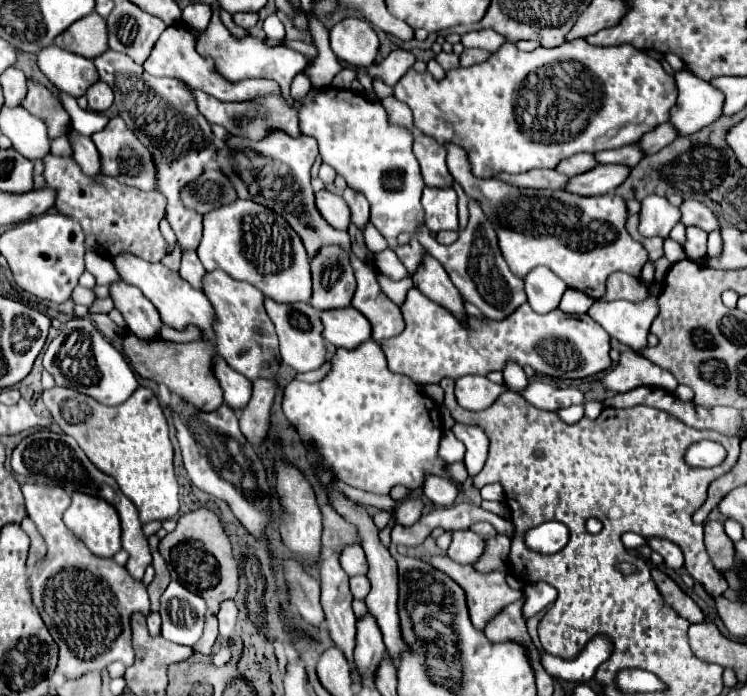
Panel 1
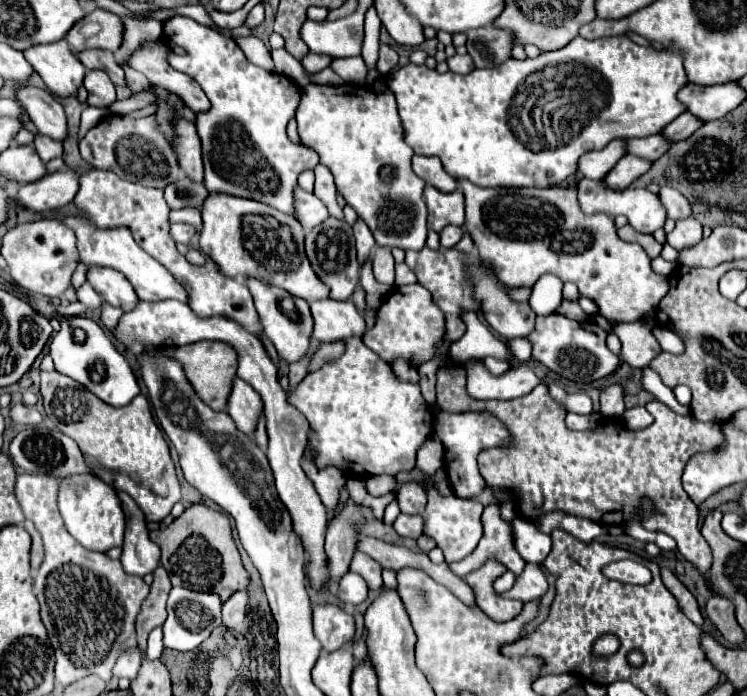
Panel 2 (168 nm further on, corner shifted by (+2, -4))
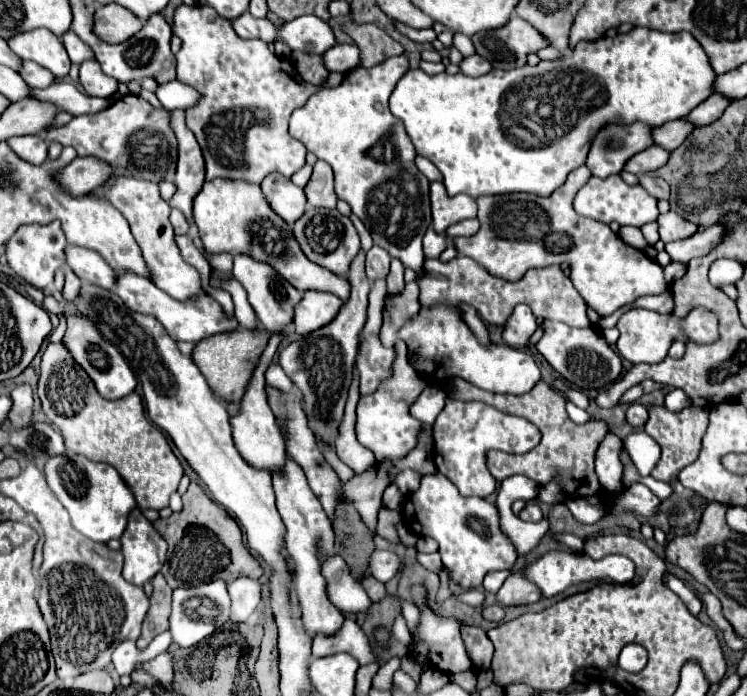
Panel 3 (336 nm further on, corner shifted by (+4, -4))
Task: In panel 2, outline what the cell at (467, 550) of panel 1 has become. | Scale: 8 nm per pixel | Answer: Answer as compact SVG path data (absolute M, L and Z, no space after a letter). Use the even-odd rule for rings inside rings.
M427 489L427 497L429 497L429 503L427 503L425 511L421 513L421 517L425 519L425 535L429 535L437 541L437 547L443 551L447 563L465 559L469 553L475 551L475 547L483 535L483 527L481 527L483 505L477 501L459 499L455 495L441 497L435 489Z

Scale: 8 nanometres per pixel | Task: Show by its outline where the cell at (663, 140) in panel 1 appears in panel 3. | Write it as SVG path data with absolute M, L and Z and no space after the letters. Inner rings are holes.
M713 93L709 99L705 99L701 105L697 105L687 115L687 121L695 123L695 127L703 127L707 123L713 123L713 121L717 121L723 115L723 111L729 107L729 103L731 103L729 97L725 97L721 93L719 95Z

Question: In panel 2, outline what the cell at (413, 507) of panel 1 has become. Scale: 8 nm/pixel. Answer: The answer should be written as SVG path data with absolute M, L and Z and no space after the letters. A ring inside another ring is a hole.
M417 481L403 483L403 485L399 487L397 501L399 501L401 513L405 513L405 515L419 515L419 513L425 509L425 505L427 505L425 485L421 485L421 483L417 483Z

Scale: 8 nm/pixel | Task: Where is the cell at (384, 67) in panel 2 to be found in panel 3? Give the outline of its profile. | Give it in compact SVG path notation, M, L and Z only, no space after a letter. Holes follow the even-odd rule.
M345 21L341 27L359 45L363 67L375 67L383 59L399 55L405 51L399 41L391 39L383 29L379 29L373 23Z

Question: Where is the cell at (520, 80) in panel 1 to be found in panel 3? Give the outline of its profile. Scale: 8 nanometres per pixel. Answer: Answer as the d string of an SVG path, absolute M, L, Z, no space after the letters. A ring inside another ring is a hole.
M633 27L629 33L613 39L579 43L579 47L557 61L541 61L535 67L527 65L511 71L493 69L483 77L467 77L463 73L431 77L421 69L409 69L393 89L389 107L405 123L417 155L427 157L441 171L449 197L465 193L477 199L481 195L515 191L547 197L565 183L575 167L585 163L591 139L603 123L643 121L659 127L671 119L687 117L713 93L715 79L717 73L707 53L689 31L663 33Z

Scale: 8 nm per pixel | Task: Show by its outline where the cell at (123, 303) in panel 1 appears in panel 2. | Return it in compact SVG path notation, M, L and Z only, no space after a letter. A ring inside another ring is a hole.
M91 267L87 279L103 301L119 307L123 313L129 313L139 305L137 293L133 291L133 287L129 287L129 281L119 271L113 271L109 267Z

